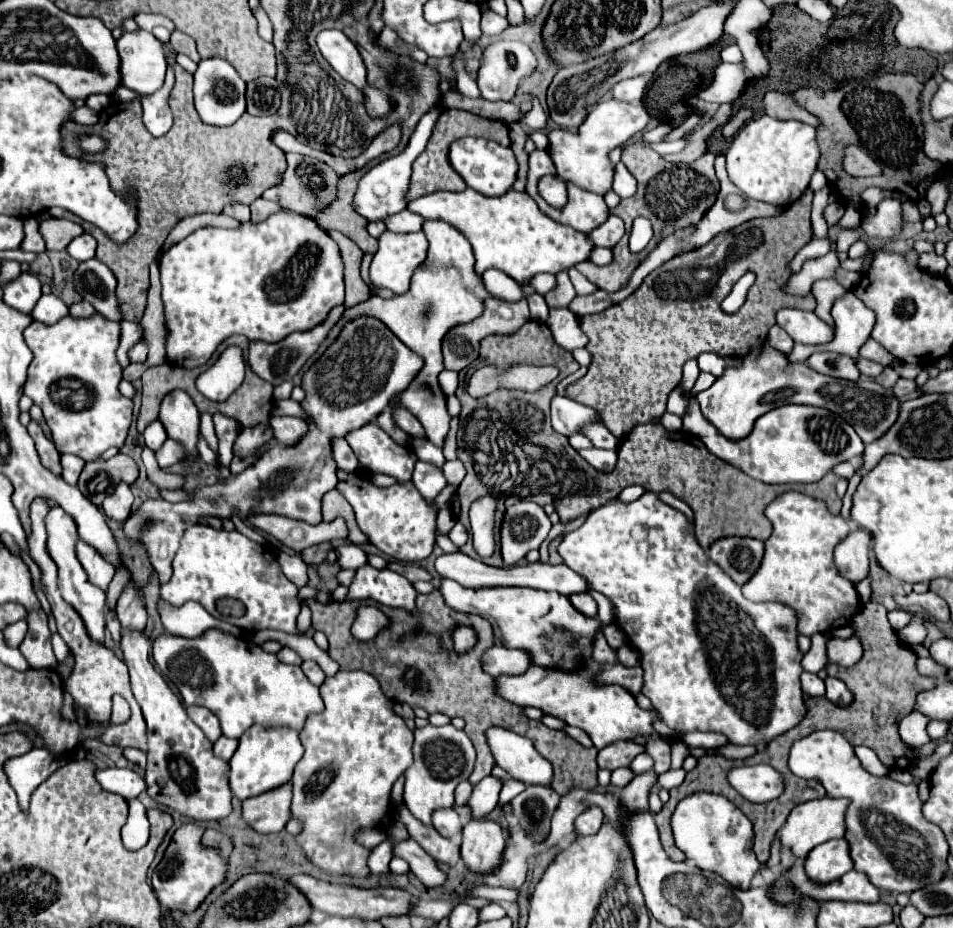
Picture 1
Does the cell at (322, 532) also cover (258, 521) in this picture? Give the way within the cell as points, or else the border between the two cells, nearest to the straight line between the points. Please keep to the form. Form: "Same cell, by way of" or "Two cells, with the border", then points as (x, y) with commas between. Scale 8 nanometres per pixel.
Same cell, by way of (268, 521)

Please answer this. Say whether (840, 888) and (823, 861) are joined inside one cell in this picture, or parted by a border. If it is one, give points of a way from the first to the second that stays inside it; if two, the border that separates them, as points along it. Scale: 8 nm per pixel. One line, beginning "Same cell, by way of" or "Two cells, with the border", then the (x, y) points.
Two cells, with the border (803, 861), (807, 875), (813, 881), (824, 884), (831, 883), (831, 881), (839, 879), (839, 877), (842, 877), (845, 873), (852, 871), (854, 868)

